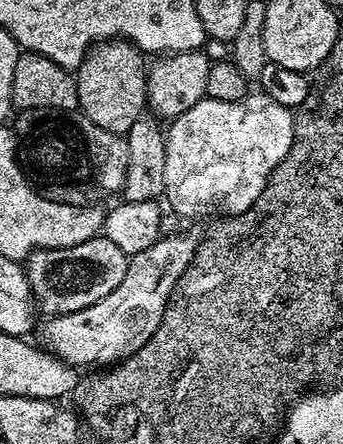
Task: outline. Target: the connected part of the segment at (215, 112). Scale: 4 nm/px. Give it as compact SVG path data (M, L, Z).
M261 92L247 93L246 97L241 98L239 102L212 100L207 97L200 99L198 103L193 104L192 108L188 108L182 115L173 119L166 130L166 151L164 152L164 184L166 188L164 198L170 201L171 208L182 218L198 218L201 214L222 214L218 216L243 214L248 208L252 208L252 204L258 199L260 192L264 192L264 188L268 184L272 172L280 164L280 160L284 160L284 156L288 156L288 148L292 148L294 143L294 116L295 111L291 107L276 104L276 100L272 100Z

